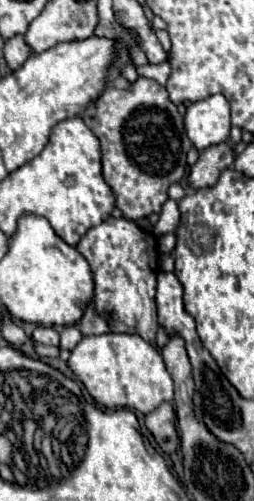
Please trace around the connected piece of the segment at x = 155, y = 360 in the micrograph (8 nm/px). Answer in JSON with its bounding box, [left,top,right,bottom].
[68,333,174,415]

